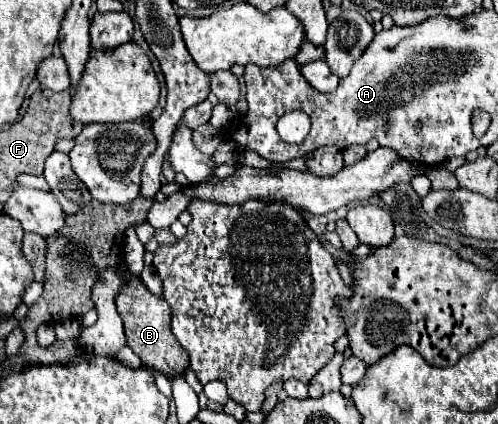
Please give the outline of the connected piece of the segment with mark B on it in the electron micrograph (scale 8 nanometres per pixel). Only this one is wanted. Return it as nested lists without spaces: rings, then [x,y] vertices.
[[[131,275],[127,283],[121,287],[117,299],[117,313],[123,319],[125,325],[125,335],[127,335],[127,345],[133,349],[135,355],[139,355],[145,367],[151,367],[155,371],[161,371],[165,377],[173,379],[177,375],[183,375],[185,369],[189,367],[189,357],[181,349],[181,345],[171,337],[171,309],[169,305],[147,291],[143,281],[137,275]]]

